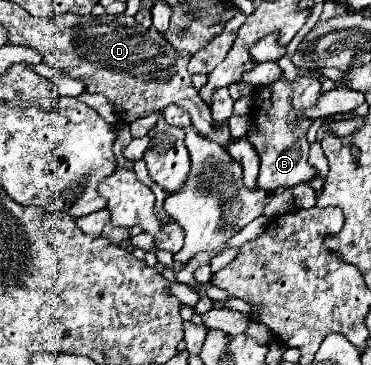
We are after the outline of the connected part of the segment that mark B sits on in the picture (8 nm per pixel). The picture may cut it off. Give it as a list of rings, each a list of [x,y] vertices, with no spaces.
[[[301,69],[299,77],[293,83],[287,83],[285,77],[279,81],[259,87],[253,95],[255,111],[253,111],[253,123],[247,133],[247,139],[253,143],[261,157],[261,169],[257,177],[257,187],[265,191],[275,191],[279,187],[293,187],[301,181],[307,181],[313,177],[315,169],[307,163],[309,155],[309,143],[305,139],[305,131],[311,123],[305,123],[303,119],[297,119],[297,111],[313,107],[317,103],[321,83],[319,77],[311,77],[309,71]]]

